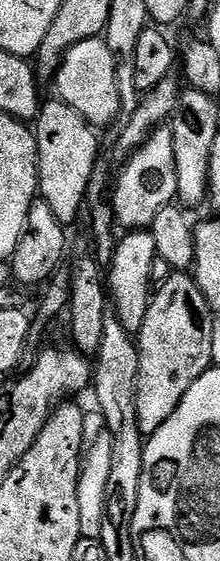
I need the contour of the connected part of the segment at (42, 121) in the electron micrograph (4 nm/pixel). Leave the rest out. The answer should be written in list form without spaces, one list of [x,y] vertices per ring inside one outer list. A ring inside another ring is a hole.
[[[45,100],[41,104],[34,122],[36,135],[36,155],[40,179],[38,182],[39,196],[50,203],[50,211],[58,215],[58,219],[66,227],[72,227],[76,216],[85,212],[90,187],[90,175],[94,175],[94,167],[100,153],[100,141],[96,138],[97,130],[89,125],[74,107],[65,101]]]

